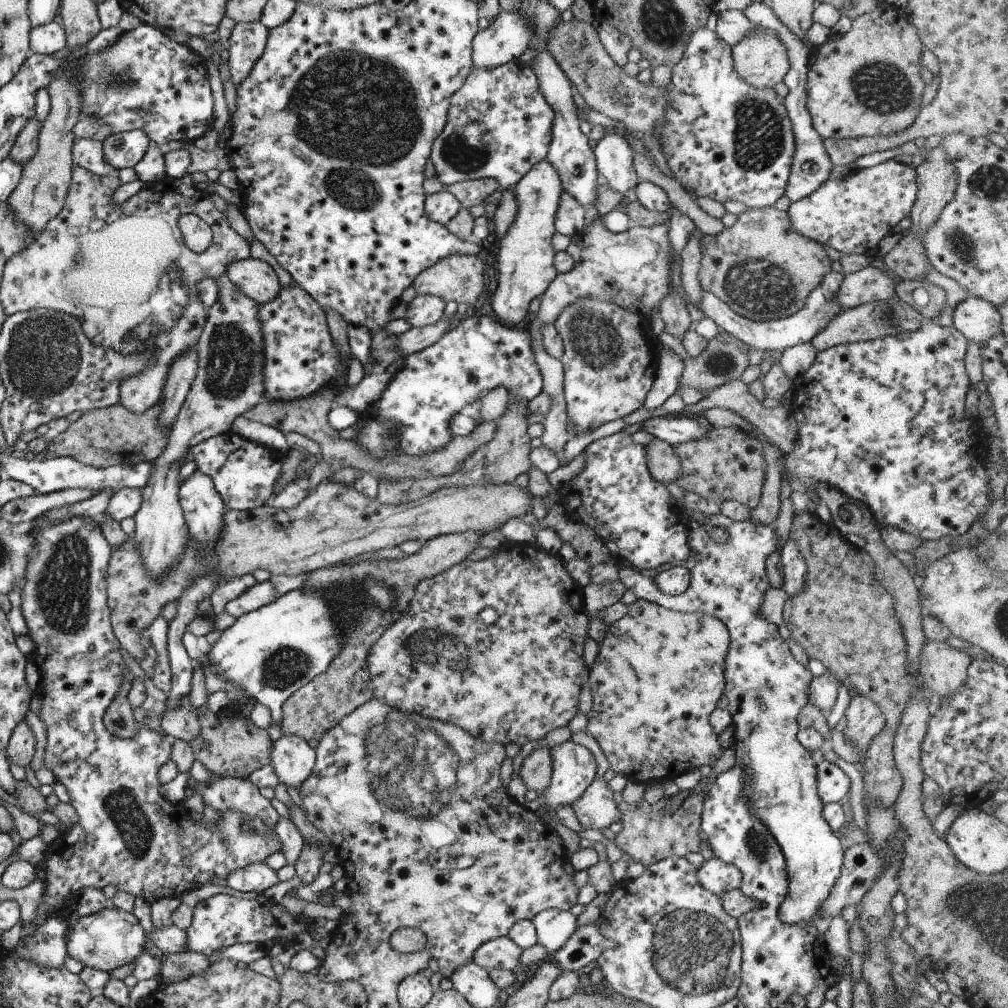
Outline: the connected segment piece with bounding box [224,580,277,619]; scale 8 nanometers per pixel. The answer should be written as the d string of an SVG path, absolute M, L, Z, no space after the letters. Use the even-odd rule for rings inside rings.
M269 580L255 583L245 589L239 596L227 602L224 606L225 614L231 618L239 618L246 612L258 609L260 606L273 602L277 597L277 590Z

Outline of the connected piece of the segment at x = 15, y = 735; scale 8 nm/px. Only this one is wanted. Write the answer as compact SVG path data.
M24 721L11 731L5 752L9 765L24 767L31 762L35 752L35 738Z

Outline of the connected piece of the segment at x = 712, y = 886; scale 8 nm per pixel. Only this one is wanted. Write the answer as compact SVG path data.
M713 857L697 868L697 880L703 888L720 897L724 892L739 888L741 872L732 864Z

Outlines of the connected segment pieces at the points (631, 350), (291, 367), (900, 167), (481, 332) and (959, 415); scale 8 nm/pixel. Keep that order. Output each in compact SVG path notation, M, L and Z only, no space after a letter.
M584 297L567 304L553 320L562 342L563 396L576 433L595 430L643 406L657 370L655 338L647 317L627 312L611 300Z
M291 284L291 288L280 286L273 300L259 304L255 316L260 320L261 334L264 334L264 368L261 376L264 376L265 400L289 402L307 398L319 388L346 376L351 358L347 358L343 370L322 308L299 285Z
M889 159L876 166L859 169L857 168L851 176L833 180L828 178L815 190L801 200L789 203L786 213L789 224L793 232L799 236L805 236L809 240L814 240L824 247L832 248L841 255L844 254L864 254L870 255L876 251L878 242L889 232L893 231L894 226L910 216L910 210L916 198L916 174L915 169L905 164Z
M469 312L445 332L435 344L405 356L403 366L396 371L373 404L379 424L389 422L399 434L399 453L411 456L425 456L429 452L446 448L453 434L449 432L449 420L465 406L477 402L484 393L497 386L507 390L508 400L519 398L530 401L542 392L542 378L531 354L531 336L528 331L505 326L486 315L474 316Z
M925 320L919 330L902 332L893 336L884 336L880 339L851 342L849 344L835 345L819 351L815 355L813 364L798 376L791 388L792 400L790 406L792 415L797 424L797 436L793 450L782 455L785 476L791 480L791 488L805 492L815 491L817 484L835 488L850 499L864 504L873 515L879 528L892 526L917 536L921 541L939 540L939 538L957 539L965 535L969 526L976 520L987 515L991 506L988 484L989 476L984 469L985 448L987 435L982 429L979 419L969 419L964 408L964 398L969 388L969 378L963 369L963 356L969 341L955 327L941 327Z

